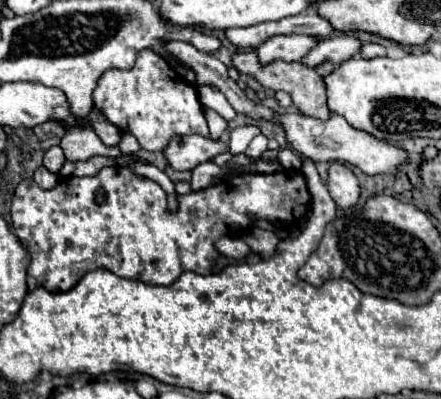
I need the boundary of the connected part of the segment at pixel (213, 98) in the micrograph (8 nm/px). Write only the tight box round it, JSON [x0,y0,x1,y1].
[198,85,236,121]

